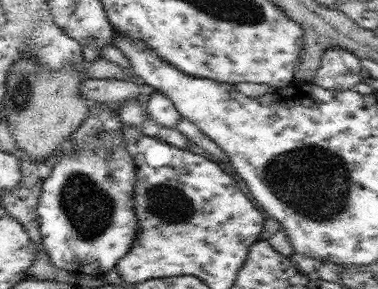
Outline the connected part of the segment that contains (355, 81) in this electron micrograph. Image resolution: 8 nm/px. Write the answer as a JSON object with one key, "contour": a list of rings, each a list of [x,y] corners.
{"contour":[[[329,47],[321,57],[313,82],[330,91],[346,91],[355,89],[362,79],[357,55],[343,47]]]}

